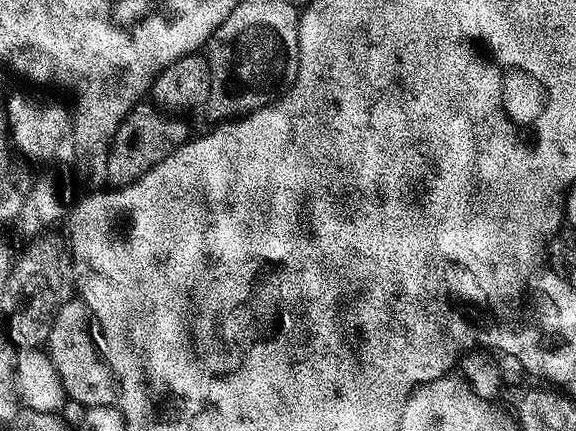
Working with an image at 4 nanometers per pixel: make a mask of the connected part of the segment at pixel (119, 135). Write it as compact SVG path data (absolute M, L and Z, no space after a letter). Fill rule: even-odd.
M135 105L131 108L130 114L124 116L123 123L111 138L107 158L107 183L112 188L122 189L137 182L145 172L153 169L165 157L169 157L189 138L186 125L179 120L182 118L170 117L151 105L141 106Z

